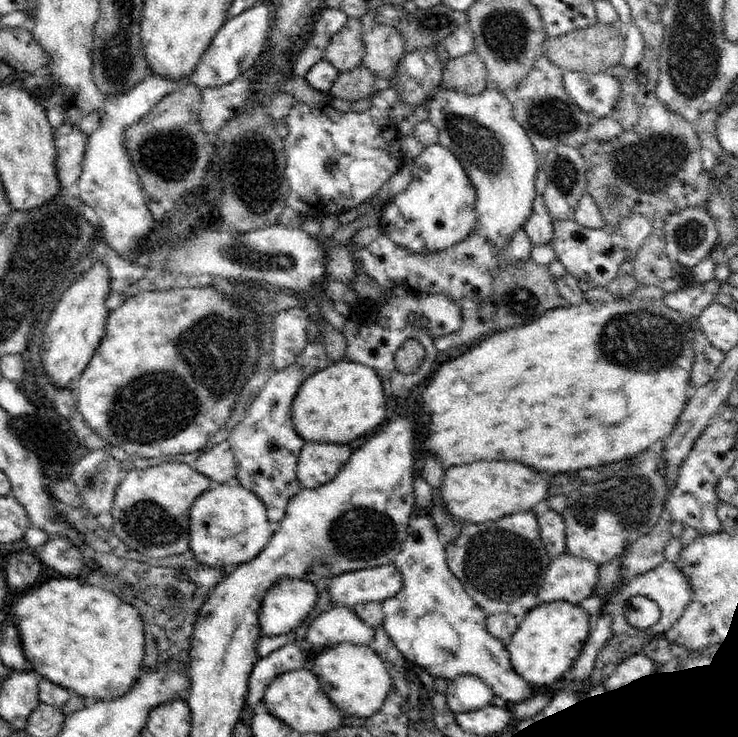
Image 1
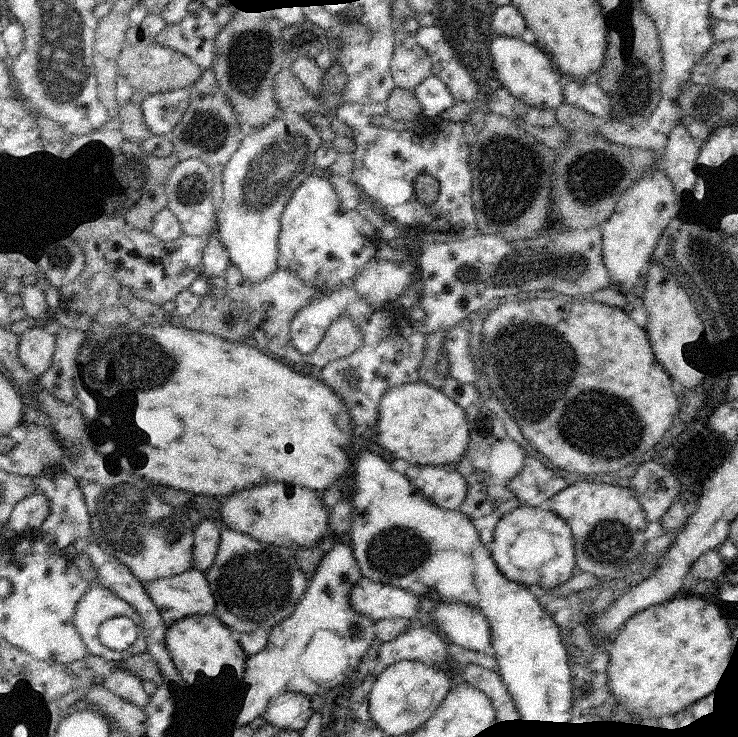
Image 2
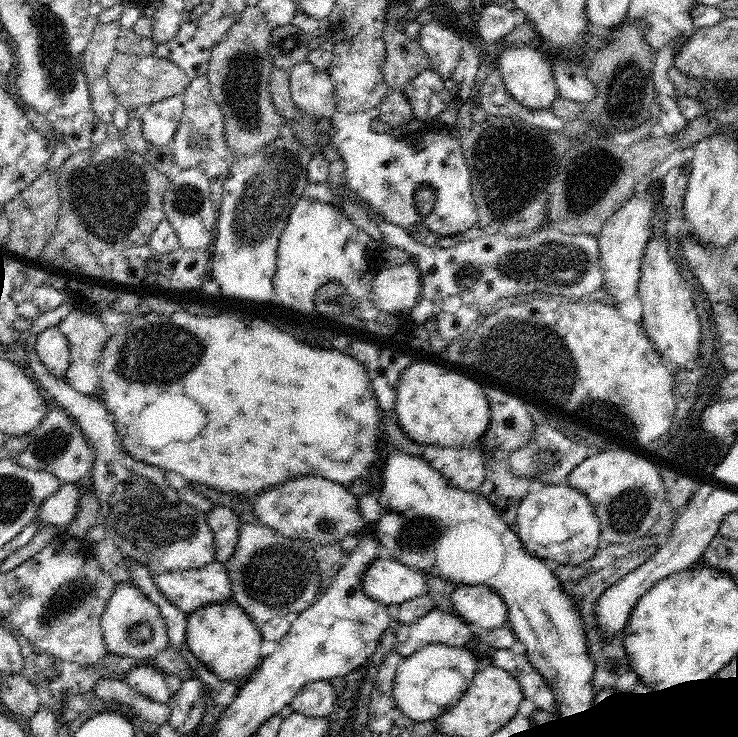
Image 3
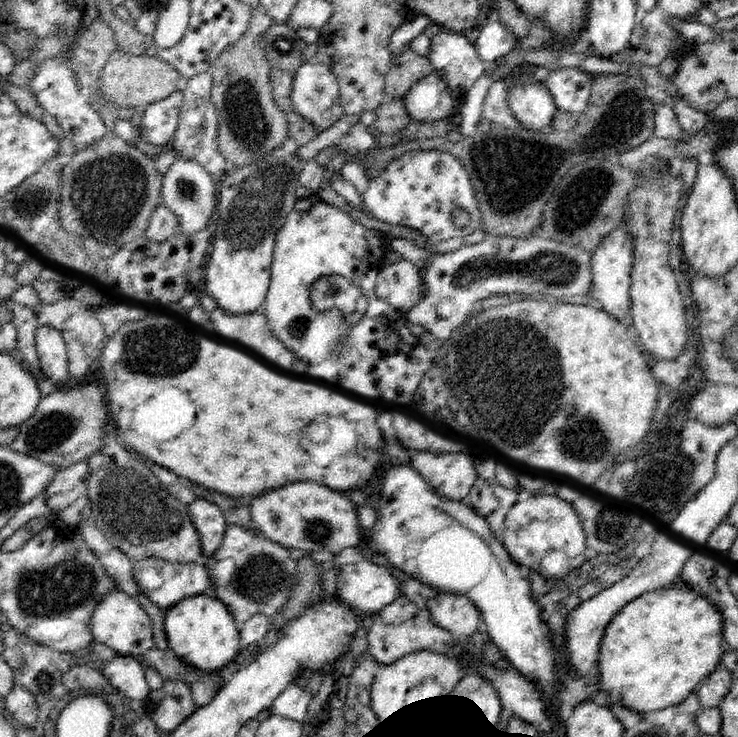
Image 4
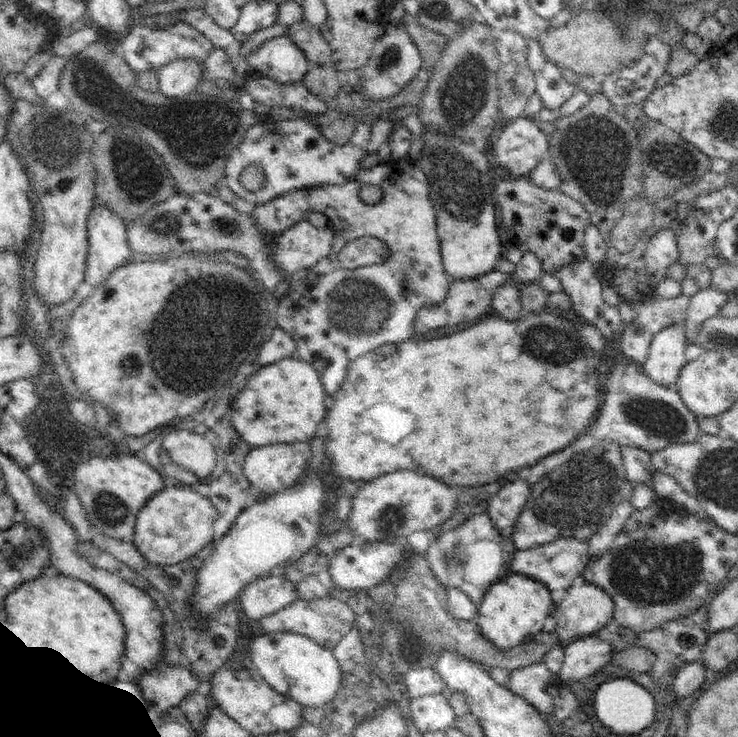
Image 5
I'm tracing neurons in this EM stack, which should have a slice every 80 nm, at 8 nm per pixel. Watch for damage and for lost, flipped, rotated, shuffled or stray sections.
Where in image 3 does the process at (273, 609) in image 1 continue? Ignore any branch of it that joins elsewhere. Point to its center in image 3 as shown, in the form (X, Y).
(475, 604)

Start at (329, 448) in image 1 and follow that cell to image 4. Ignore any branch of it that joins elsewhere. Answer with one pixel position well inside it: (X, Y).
(452, 475)

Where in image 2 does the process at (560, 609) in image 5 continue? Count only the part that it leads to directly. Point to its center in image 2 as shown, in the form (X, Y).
(97, 605)

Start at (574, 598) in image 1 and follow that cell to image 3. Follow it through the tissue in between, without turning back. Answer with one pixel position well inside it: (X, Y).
(188, 591)

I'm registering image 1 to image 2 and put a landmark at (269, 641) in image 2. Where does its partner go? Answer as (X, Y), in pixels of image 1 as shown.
(490, 622)

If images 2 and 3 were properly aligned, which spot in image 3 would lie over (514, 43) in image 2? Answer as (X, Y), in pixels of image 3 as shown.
(508, 38)

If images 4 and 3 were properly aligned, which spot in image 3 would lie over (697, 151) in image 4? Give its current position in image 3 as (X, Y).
(697, 135)

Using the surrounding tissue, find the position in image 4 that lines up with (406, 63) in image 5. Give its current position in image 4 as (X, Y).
(306, 99)

